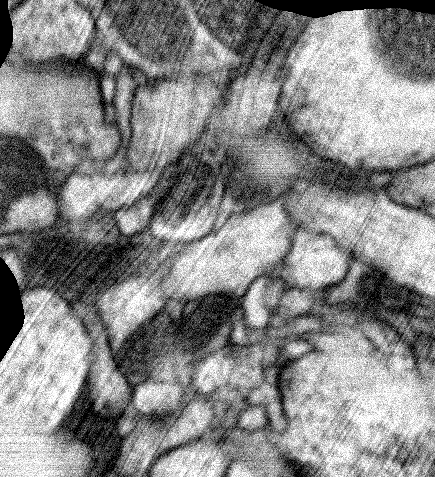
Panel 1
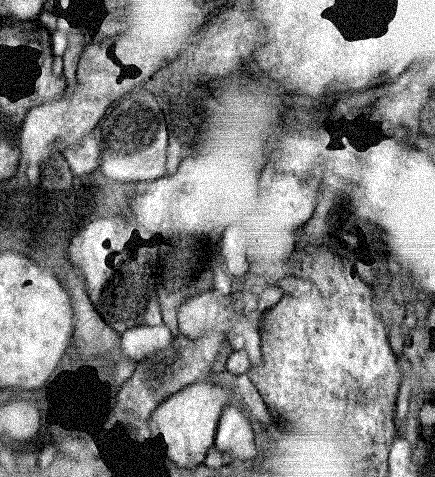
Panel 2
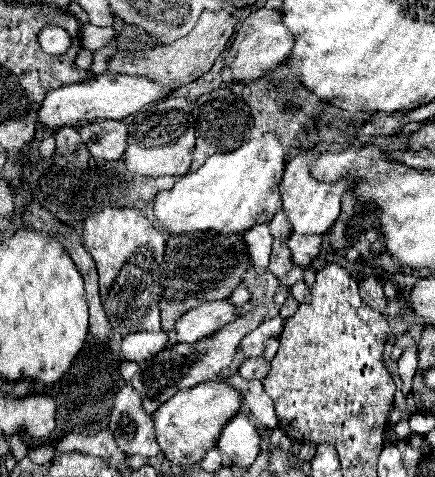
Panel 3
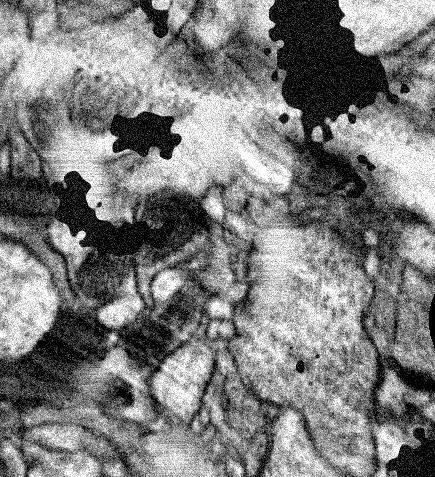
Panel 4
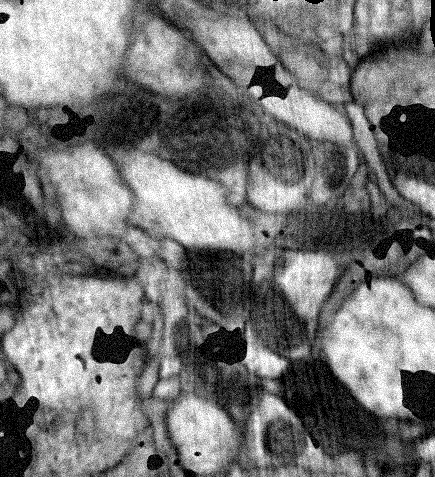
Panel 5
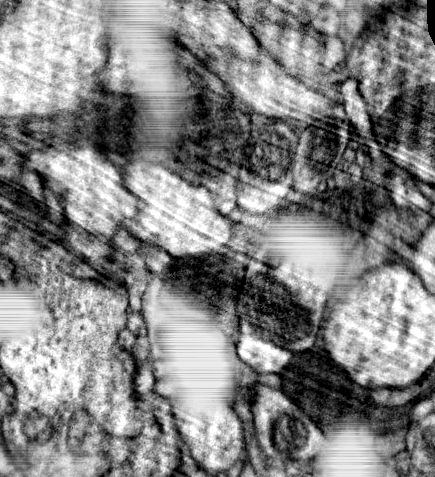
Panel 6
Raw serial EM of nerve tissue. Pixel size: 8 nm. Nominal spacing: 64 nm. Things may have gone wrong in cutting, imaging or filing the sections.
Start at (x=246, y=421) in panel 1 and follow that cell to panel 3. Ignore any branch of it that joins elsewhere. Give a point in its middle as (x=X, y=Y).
(x=254, y=368)

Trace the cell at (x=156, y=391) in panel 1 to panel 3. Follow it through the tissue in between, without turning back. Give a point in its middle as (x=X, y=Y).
(x=134, y=347)

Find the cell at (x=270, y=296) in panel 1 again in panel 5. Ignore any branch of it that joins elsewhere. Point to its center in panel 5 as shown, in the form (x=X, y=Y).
(x=153, y=267)

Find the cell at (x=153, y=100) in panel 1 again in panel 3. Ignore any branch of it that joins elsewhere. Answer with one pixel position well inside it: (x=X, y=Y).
(x=188, y=59)

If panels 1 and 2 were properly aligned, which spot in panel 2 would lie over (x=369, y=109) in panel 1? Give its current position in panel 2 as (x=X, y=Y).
(x=330, y=34)

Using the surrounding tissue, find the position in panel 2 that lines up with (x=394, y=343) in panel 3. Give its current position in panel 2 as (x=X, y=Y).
(x=402, y=322)

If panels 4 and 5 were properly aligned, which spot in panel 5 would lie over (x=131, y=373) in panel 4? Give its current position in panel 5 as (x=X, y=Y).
(x=260, y=421)

